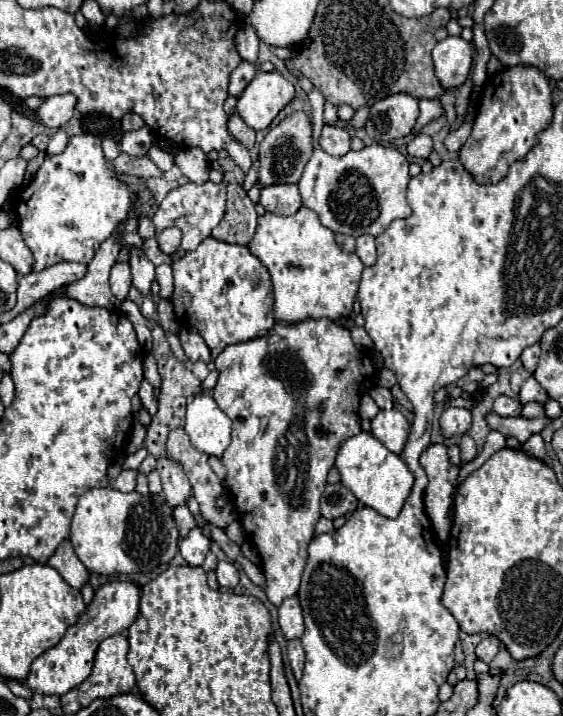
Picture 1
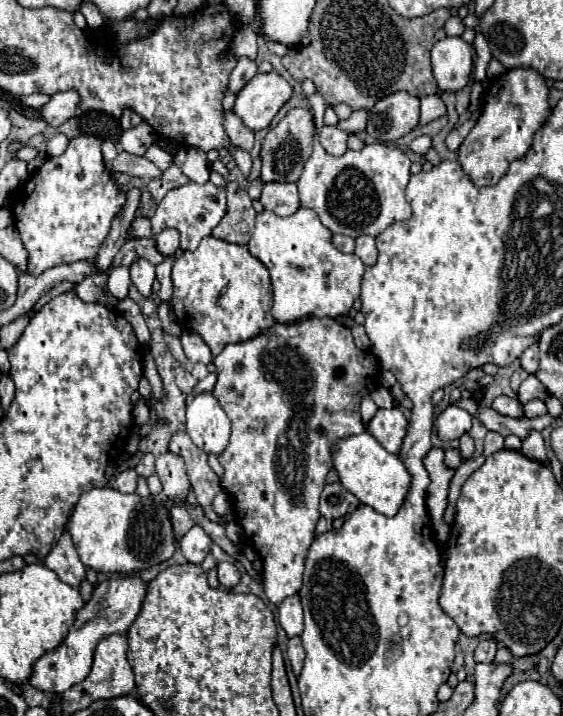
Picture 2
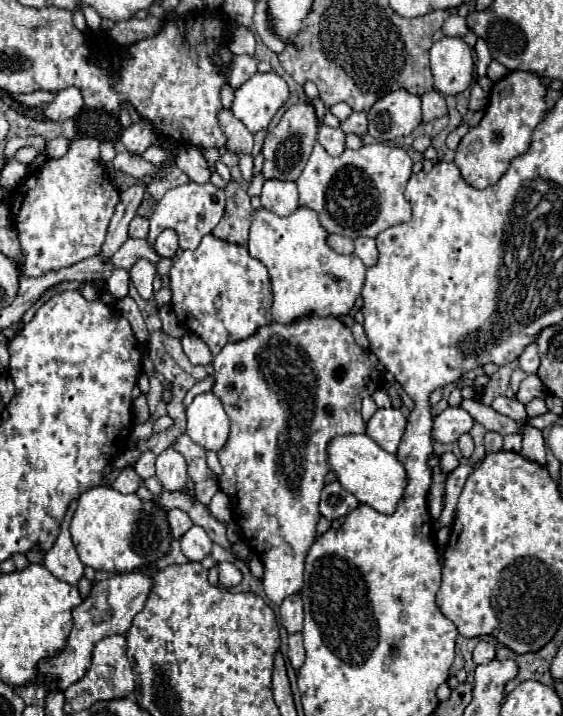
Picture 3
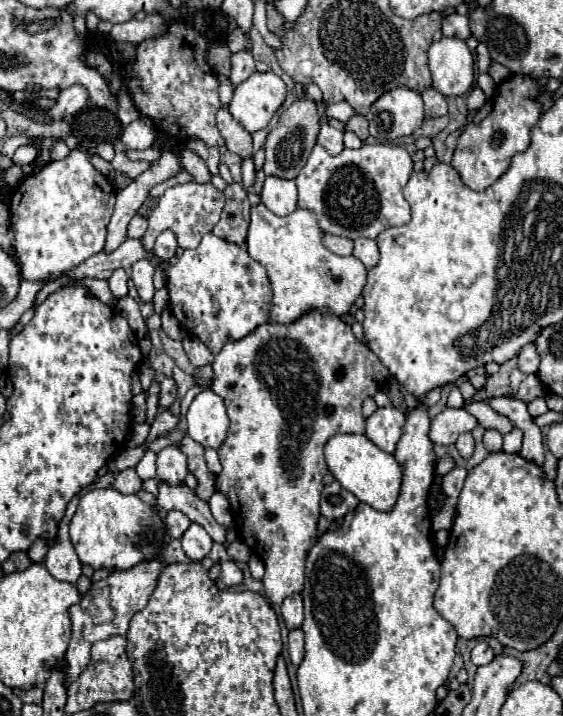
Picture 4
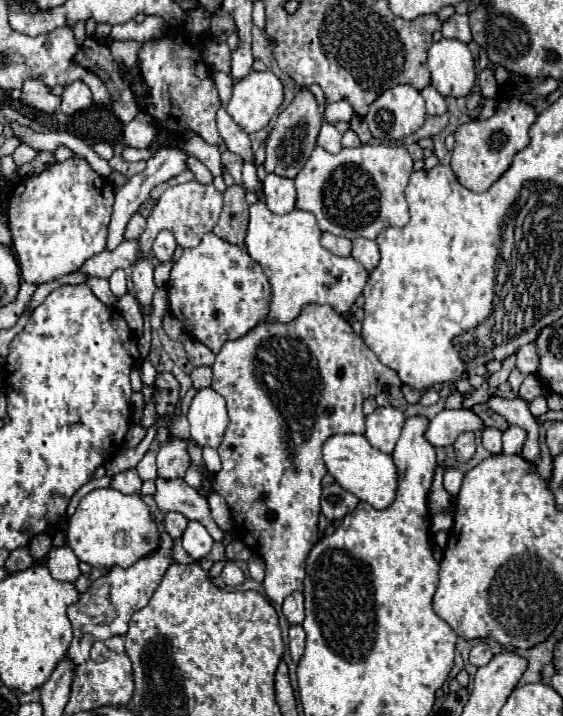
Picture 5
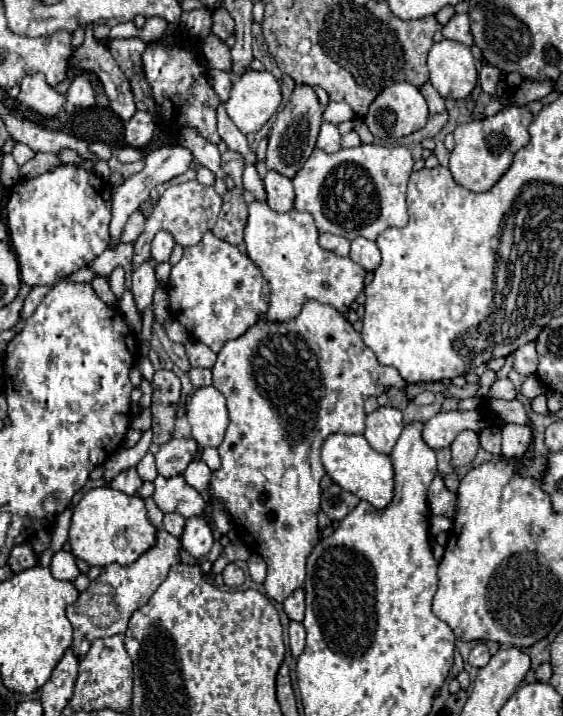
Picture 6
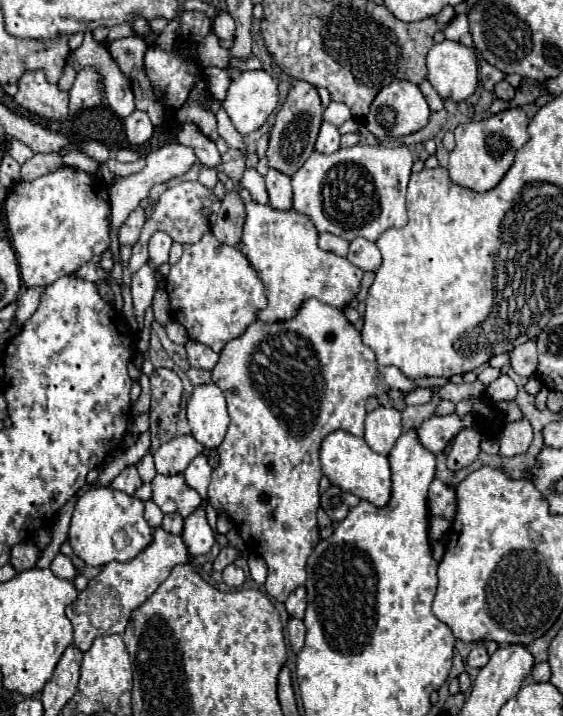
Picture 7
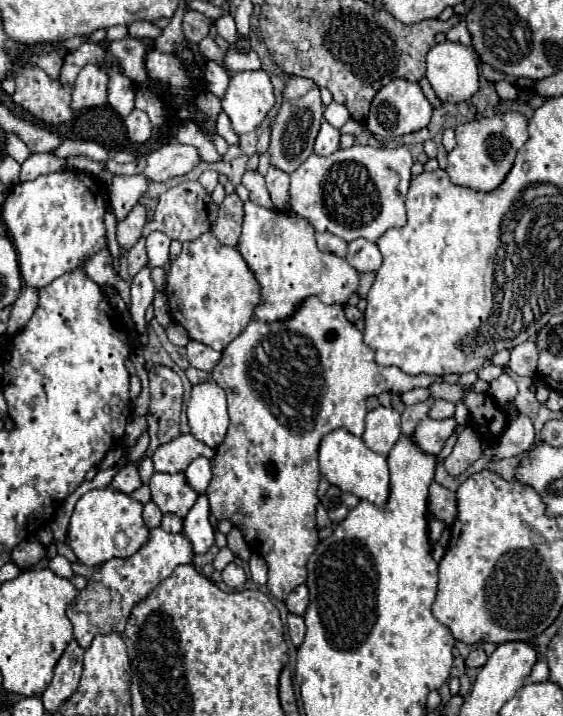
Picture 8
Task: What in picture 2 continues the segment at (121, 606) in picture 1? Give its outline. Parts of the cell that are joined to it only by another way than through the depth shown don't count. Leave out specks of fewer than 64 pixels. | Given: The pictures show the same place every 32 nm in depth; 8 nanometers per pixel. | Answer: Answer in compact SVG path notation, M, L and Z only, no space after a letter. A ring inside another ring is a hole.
M114 578L108 582L100 582L94 588L90 602L86 602L84 608L76 612L76 622L70 628L64 642L34 662L28 684L42 692L64 694L68 688L84 680L84 676L88 676L92 668L92 656L94 656L96 644L110 634L124 634L132 626L132 622L136 620L142 608L144 594L146 594L146 584L138 578L124 578L124 580Z

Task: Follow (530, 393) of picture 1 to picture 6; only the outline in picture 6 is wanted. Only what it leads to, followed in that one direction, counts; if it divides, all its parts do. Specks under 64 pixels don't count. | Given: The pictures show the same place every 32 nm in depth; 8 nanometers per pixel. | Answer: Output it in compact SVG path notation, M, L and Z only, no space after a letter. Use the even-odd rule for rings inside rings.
M530 374L530 376L526 376L526 380L524 380L522 388L520 388L520 394L524 394L530 400L534 400L536 396L544 394L544 386L542 386L542 382L534 374Z

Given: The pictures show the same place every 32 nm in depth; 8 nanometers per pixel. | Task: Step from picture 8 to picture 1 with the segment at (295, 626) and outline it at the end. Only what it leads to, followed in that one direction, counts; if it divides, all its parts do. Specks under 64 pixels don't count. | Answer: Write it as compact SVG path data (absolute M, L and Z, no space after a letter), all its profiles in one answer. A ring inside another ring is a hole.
M300 640L288 642L288 660L290 660L290 666L292 666L294 678L300 682L300 676L304 672L304 650L302 650Z

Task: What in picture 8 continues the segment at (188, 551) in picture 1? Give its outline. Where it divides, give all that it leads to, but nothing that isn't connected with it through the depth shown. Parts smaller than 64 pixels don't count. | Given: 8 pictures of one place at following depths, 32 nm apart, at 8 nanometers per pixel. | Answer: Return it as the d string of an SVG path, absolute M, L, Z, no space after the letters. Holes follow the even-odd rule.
M200 496L196 506L184 518L182 534L190 540L194 554L206 554L214 544L214 528L208 522L208 498Z

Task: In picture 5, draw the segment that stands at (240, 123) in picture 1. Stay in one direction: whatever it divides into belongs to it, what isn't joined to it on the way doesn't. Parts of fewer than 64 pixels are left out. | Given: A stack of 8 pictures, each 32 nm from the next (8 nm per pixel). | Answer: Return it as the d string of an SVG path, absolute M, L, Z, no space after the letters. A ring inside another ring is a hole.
M224 106L218 110L216 122L218 122L218 132L220 132L222 140L226 142L228 150L230 152L236 152L244 160L254 160L250 136L232 120L232 116L228 116L228 112L226 112Z

